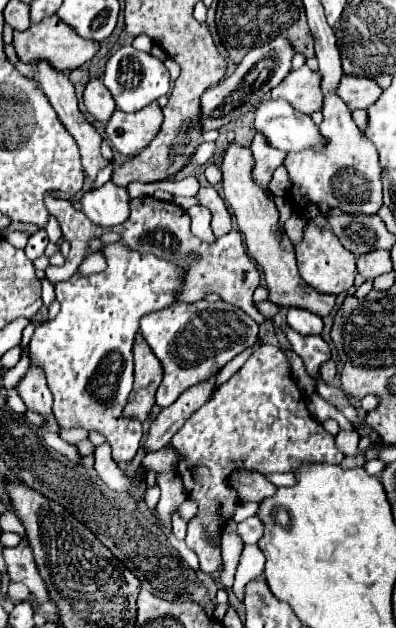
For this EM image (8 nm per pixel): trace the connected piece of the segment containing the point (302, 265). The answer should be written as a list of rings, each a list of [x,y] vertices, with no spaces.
[[[309,222],[303,232],[303,240],[295,248],[295,252],[297,252],[297,266],[301,272],[301,278],[311,288],[323,294],[341,294],[351,290],[353,278],[355,278],[355,258],[349,250],[345,250],[337,242],[337,236],[329,228],[317,228],[313,222]]]

